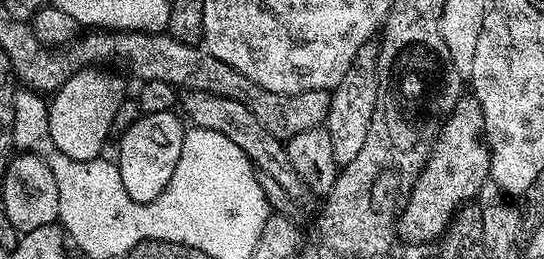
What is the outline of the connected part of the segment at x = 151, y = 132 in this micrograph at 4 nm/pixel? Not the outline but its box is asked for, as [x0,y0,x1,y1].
[118,112,186,201]

